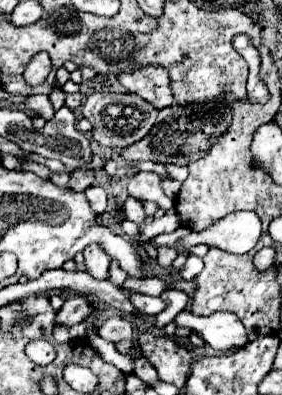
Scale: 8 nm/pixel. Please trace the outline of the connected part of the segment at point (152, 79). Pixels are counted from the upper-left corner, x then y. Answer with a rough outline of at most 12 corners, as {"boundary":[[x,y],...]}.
{"boundary":[[141,67],[121,85],[157,109],[173,103],[169,75]]}

